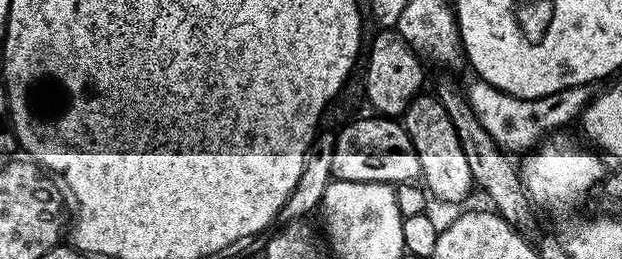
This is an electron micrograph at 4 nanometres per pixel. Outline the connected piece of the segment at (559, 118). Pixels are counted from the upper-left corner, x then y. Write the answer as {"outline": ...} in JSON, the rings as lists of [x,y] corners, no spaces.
{"outline":[[[479,80],[473,82],[473,86],[467,87],[466,90],[468,102],[474,108],[482,128],[486,128],[486,132],[490,132],[497,145],[507,152],[531,151],[541,139],[548,136],[543,134],[548,134],[551,130],[574,121],[575,118],[577,121],[583,115],[585,106],[594,97],[593,91],[588,86],[571,86],[541,98],[515,98],[513,94],[502,92],[485,82]]]}

